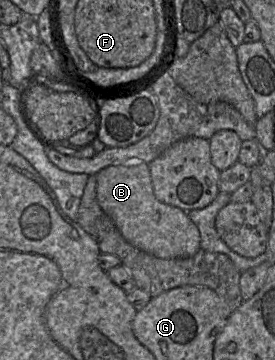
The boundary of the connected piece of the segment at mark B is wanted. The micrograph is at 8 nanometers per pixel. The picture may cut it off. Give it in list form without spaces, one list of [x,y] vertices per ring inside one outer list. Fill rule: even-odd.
[[[127,160],[120,165],[103,168],[97,174],[97,200],[104,213],[110,217],[122,237],[134,247],[163,259],[188,258],[201,249],[198,227],[184,210],[159,201],[153,191],[148,163]]]

